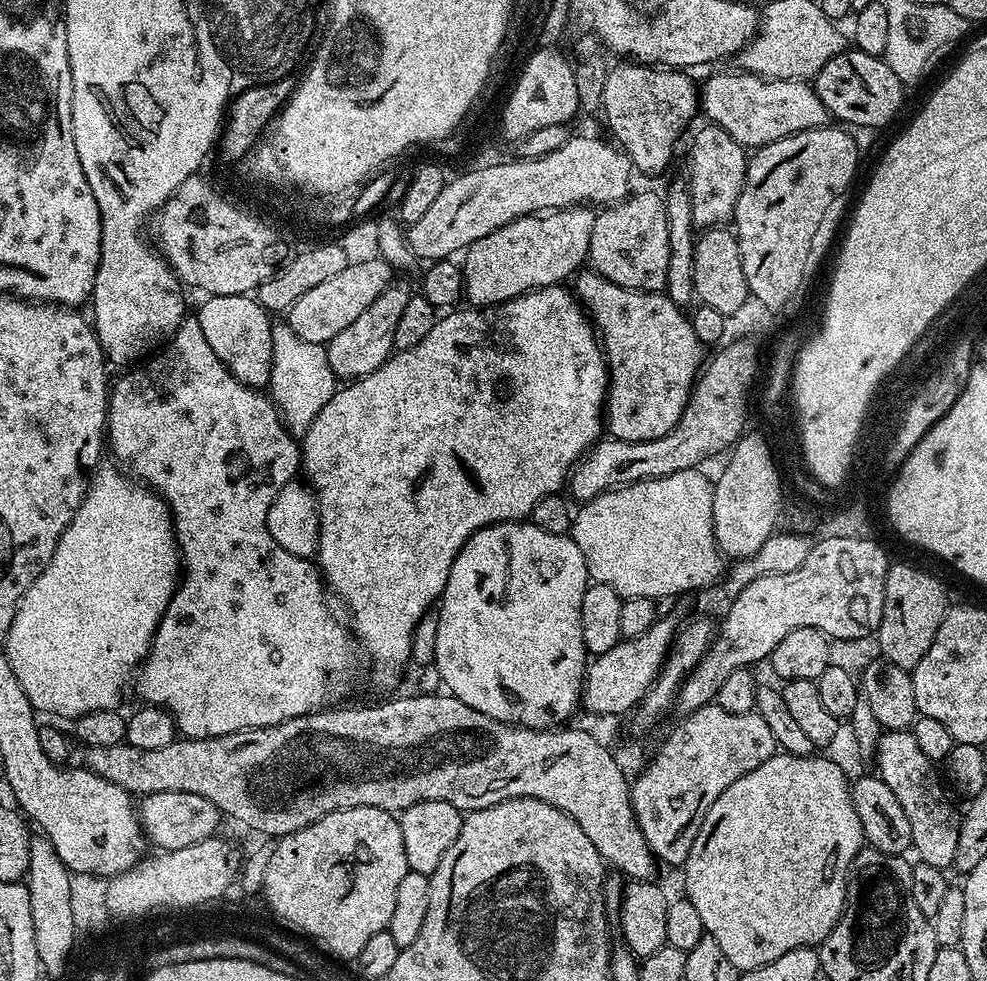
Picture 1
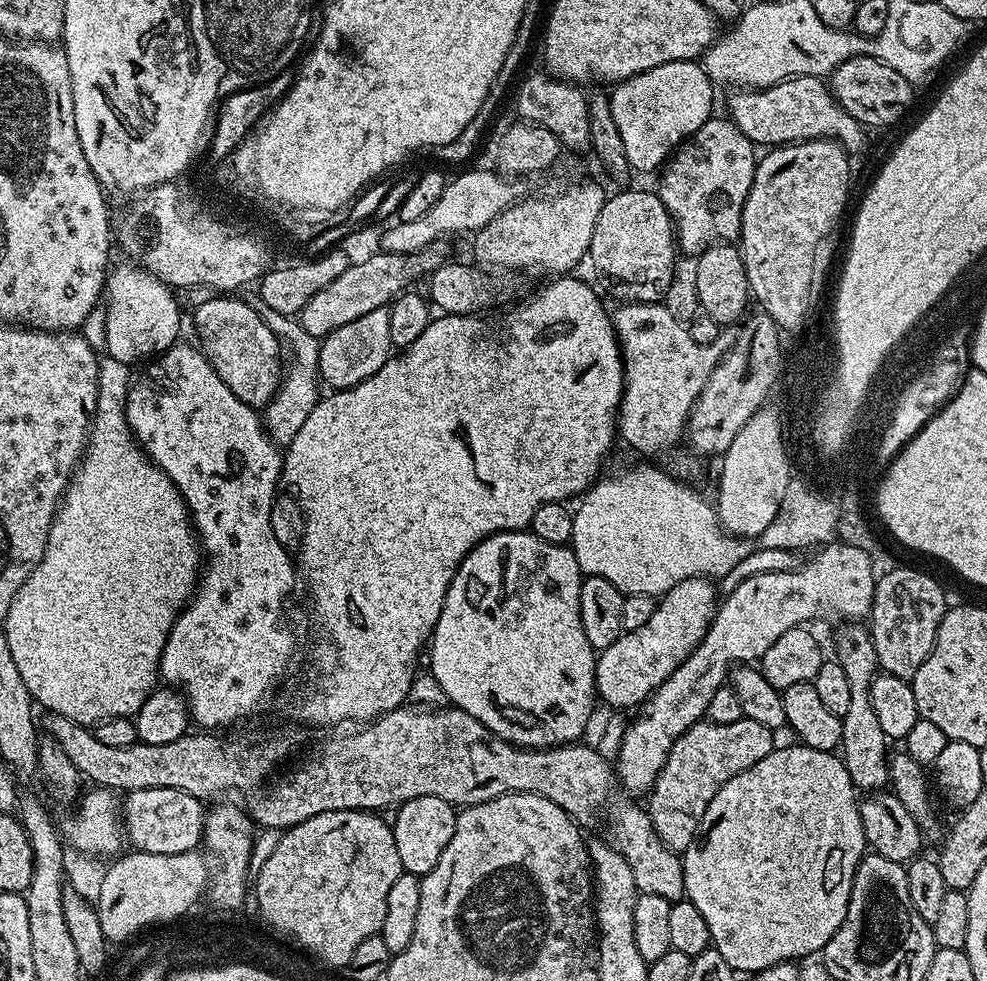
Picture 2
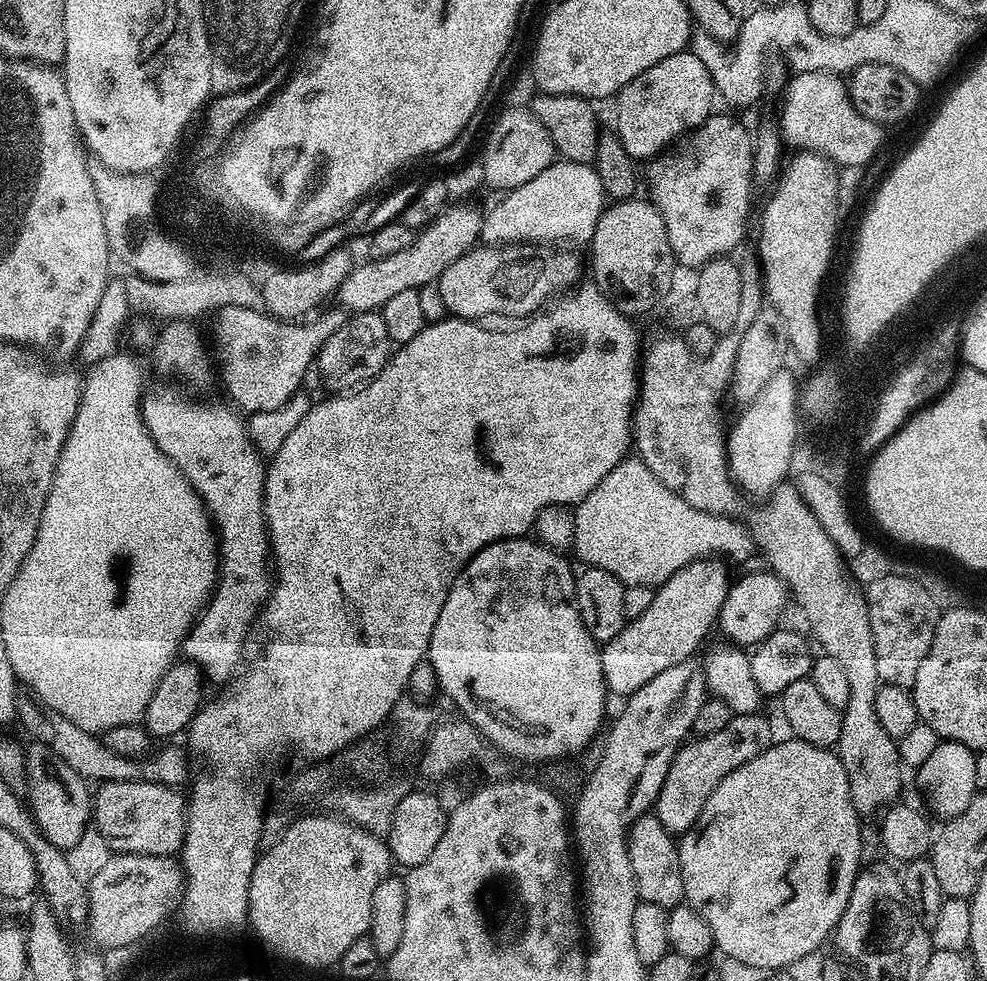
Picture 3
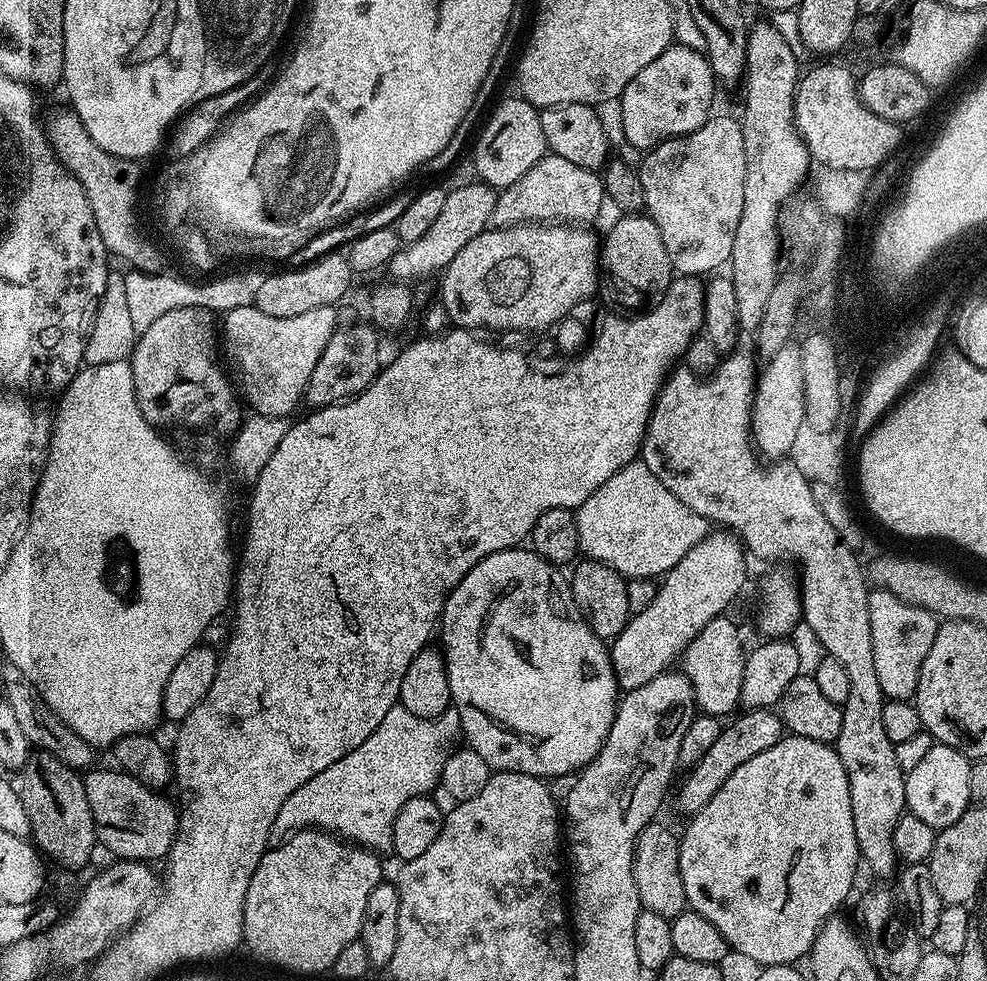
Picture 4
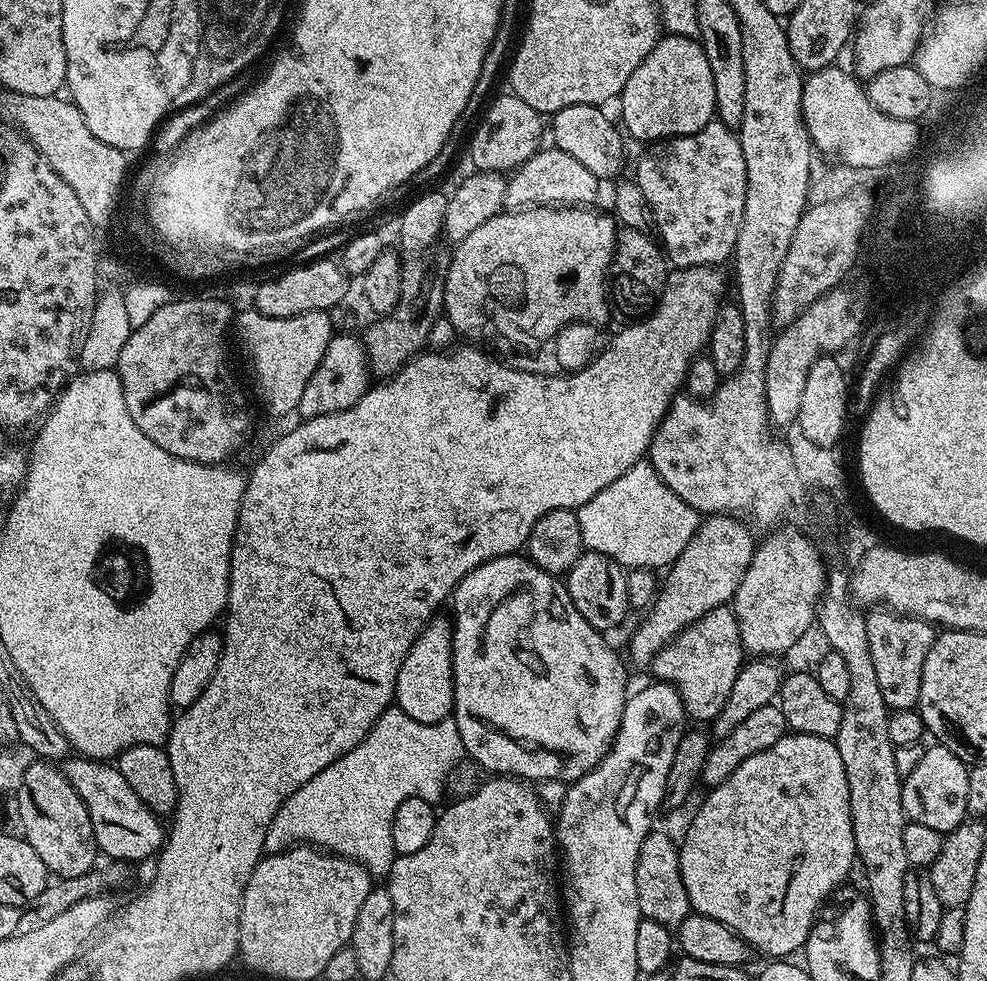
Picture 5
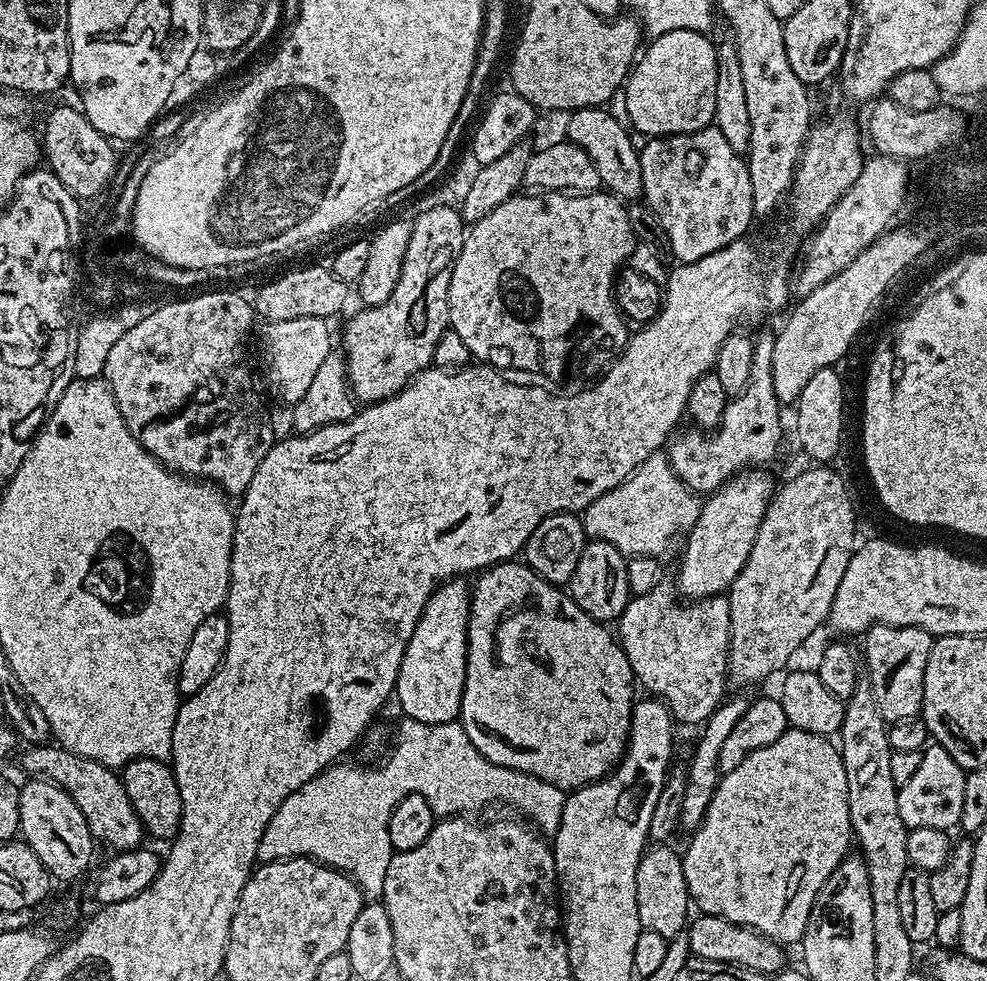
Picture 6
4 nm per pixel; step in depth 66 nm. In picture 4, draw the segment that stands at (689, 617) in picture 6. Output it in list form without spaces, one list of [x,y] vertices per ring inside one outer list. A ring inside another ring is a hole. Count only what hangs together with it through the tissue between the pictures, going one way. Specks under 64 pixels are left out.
[[[731,615],[716,616],[702,626],[698,635],[686,645],[682,653],[682,671],[692,684],[696,708],[705,716],[727,717],[732,707],[737,707],[740,698],[740,683],[746,647],[740,641],[740,632],[731,620]]]

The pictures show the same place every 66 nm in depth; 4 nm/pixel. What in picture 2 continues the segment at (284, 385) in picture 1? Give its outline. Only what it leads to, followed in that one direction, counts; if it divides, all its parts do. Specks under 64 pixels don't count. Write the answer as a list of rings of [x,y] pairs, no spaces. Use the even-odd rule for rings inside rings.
[[[259,294],[249,295],[247,302],[262,318],[262,322],[270,326],[270,330],[274,330],[274,334],[280,337],[281,341],[288,343],[289,340],[292,343],[292,364],[290,360],[290,367],[283,377],[275,398],[269,404],[265,404],[262,409],[262,419],[265,428],[268,429],[268,435],[276,441],[277,445],[287,446],[294,438],[294,434],[298,434],[298,429],[306,423],[310,410],[314,410],[314,406],[322,395],[322,381],[319,377],[320,367],[318,366],[320,340],[308,333],[296,316],[278,314],[278,310],[271,309],[266,302],[262,301]]]

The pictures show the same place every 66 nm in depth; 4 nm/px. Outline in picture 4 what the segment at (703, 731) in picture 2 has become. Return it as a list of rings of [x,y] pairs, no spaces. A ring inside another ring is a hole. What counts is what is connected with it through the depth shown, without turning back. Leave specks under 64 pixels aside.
[[[761,706],[743,714],[745,716],[738,717],[729,728],[728,725],[721,727],[714,746],[710,746],[710,750],[702,754],[700,761],[687,769],[685,776],[688,777],[676,792],[676,804],[687,814],[700,812],[702,806],[706,806],[706,802],[710,802],[710,798],[724,785],[726,778],[730,778],[730,774],[734,774],[734,770],[742,766],[742,762],[754,758],[754,754],[762,754],[762,750],[770,750],[770,746],[782,739],[782,725],[775,711]]]

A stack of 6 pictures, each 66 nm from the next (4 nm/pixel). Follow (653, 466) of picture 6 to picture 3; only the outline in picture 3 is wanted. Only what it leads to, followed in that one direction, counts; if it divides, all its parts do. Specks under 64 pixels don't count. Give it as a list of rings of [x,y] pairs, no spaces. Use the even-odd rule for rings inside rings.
[[[626,458],[586,498],[575,505],[574,511],[574,542],[572,548],[585,561],[589,568],[601,568],[614,578],[618,578],[625,586],[646,586],[655,589],[665,584],[678,570],[682,570],[695,560],[709,558],[724,558],[732,560],[748,560],[757,551],[752,540],[751,531],[747,523],[731,516],[715,516],[702,510],[694,510],[690,502],[682,502],[674,490],[662,486],[658,478],[638,458]]]

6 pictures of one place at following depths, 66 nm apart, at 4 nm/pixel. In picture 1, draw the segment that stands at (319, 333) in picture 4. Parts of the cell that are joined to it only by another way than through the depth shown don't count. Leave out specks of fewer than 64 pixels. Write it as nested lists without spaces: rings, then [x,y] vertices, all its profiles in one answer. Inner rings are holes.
[[[226,294],[208,296],[200,304],[200,313],[195,313],[202,336],[210,342],[210,350],[248,388],[263,389],[270,378],[272,369],[272,325],[270,314],[264,309],[255,295]]]

